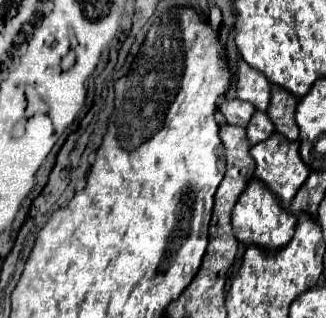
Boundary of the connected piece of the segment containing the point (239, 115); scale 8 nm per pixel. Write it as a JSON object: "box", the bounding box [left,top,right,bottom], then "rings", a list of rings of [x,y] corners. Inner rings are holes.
{"box":[219,98,255,126],"rings":[[[233,98],[233,100],[225,100],[221,106],[219,106],[221,114],[225,116],[225,120],[229,124],[235,124],[235,126],[247,126],[251,114],[255,112],[255,108],[245,102],[245,100],[239,100],[239,98]]]}

